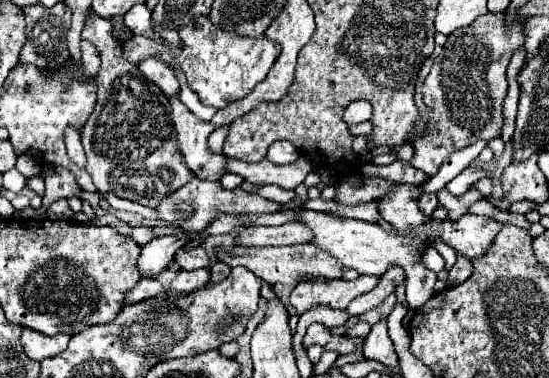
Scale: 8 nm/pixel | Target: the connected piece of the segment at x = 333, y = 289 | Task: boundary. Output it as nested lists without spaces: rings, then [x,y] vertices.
[[[360,275],[356,281],[334,279],[328,283],[318,281],[302,281],[290,295],[290,305],[302,315],[312,305],[326,305],[332,309],[346,309],[346,305],[358,295],[374,289],[380,277],[376,275]]]

